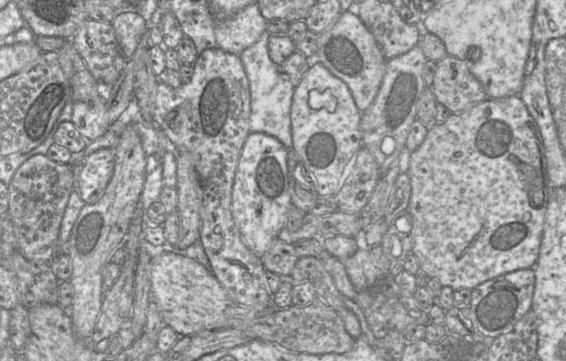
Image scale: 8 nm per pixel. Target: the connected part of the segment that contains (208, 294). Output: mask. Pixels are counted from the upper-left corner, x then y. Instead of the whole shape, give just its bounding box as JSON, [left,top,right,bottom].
[150,248,231,336]

